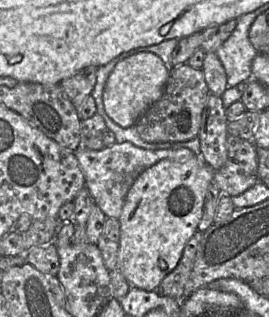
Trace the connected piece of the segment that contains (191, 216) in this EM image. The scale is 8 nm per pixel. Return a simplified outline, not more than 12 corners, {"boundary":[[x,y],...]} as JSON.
{"boundary":[[199,155],[140,173],[117,269],[154,291],[197,231],[214,171]]}

